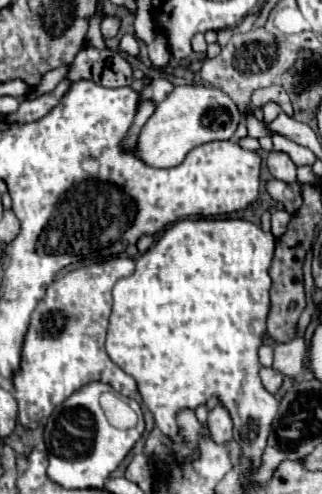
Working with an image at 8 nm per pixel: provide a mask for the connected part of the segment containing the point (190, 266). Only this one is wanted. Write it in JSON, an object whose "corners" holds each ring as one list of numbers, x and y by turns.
{"corners":[[182,219,176,221,174,225,170,225,164,235,160,237,160,241,156,245,152,245,146,253,142,253,136,259,136,271,130,277,118,279,114,285,114,305,112,305,112,315,110,315,110,325,108,325,108,337,106,337,106,351,108,357,120,367,124,369,128,375,132,375,138,383,138,391,146,403,146,407,152,411,154,421,158,425,158,429,162,433,166,433,172,439,180,439,178,435,178,425,176,425,176,415,180,409,190,407,196,409,198,405,206,403,212,395,218,395,220,403,228,409,232,421,234,421,234,439,236,443,240,443,240,453,244,459,254,459,254,467,258,467,258,459,262,459,262,451,266,447,266,439,270,435,270,427,272,427,272,419,278,411,278,399,274,395,270,395,262,381,260,381,260,361,258,361,258,347,262,345,262,337,266,333,266,317,270,311,270,275,268,275,268,267,274,255,274,237,272,233,264,233,258,225,250,223,250,221,242,221,242,219]]}

